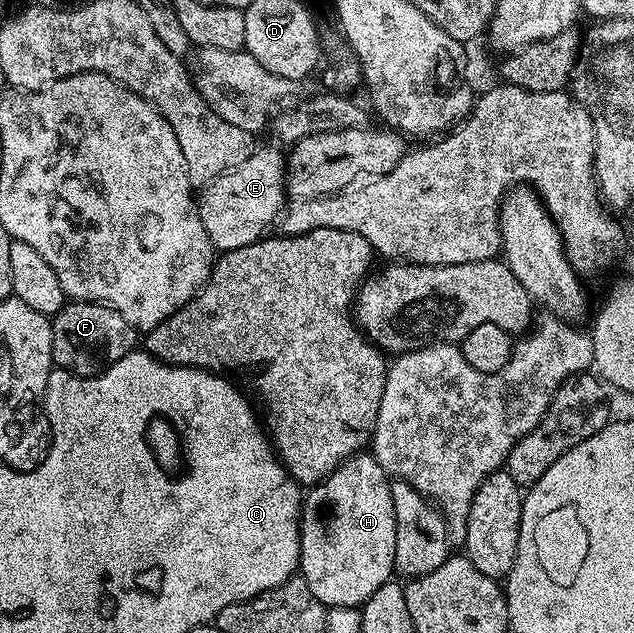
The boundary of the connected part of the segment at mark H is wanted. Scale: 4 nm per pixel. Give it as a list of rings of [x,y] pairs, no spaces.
[[[363,451],[342,462],[319,485],[305,494],[302,520],[298,523],[300,543],[300,576],[308,583],[308,591],[321,605],[331,609],[358,609],[385,581],[395,576],[396,511],[392,511],[391,478],[369,452]]]

